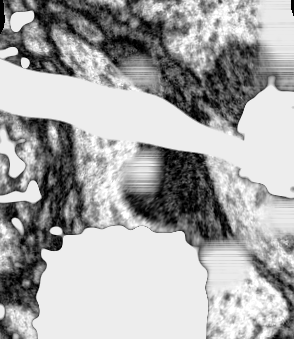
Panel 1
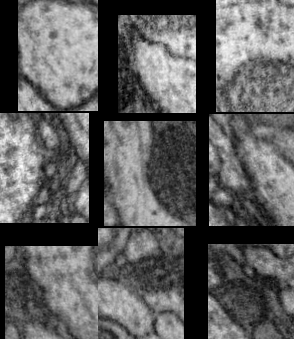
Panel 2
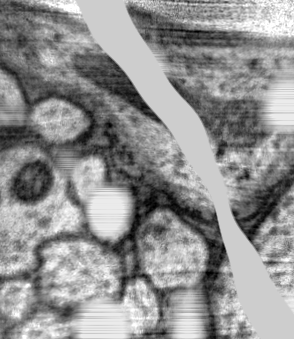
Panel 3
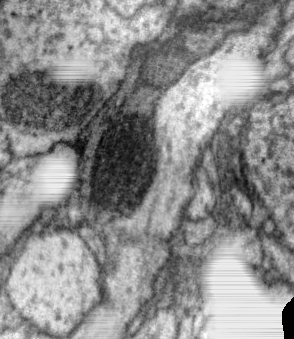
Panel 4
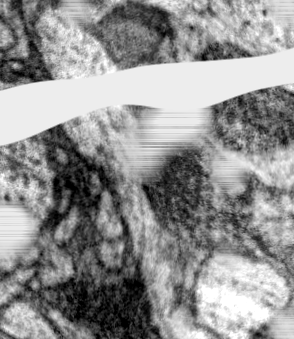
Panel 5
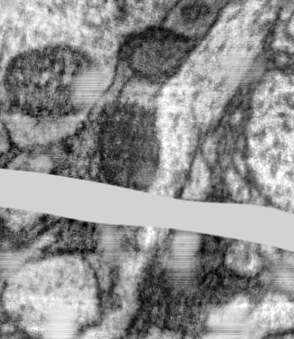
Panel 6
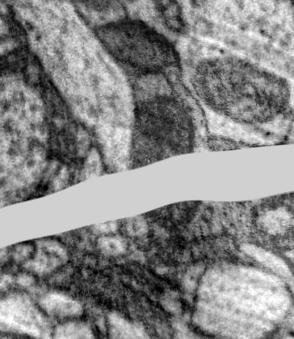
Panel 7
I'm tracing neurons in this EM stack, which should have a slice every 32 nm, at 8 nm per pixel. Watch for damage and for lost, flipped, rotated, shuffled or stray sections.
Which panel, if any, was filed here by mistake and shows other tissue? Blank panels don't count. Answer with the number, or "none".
3

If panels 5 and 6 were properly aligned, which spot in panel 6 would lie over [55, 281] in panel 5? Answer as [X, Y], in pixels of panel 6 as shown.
[242, 273]

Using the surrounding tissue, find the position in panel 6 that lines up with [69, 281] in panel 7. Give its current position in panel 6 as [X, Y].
[224, 285]

